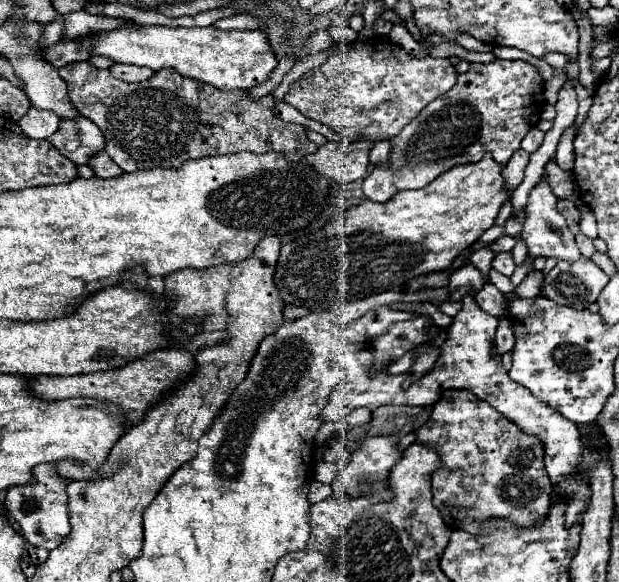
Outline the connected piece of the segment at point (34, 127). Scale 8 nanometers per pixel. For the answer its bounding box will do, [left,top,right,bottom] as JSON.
[18,107,60,139]

